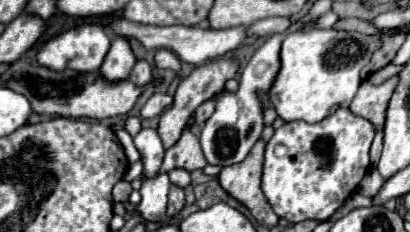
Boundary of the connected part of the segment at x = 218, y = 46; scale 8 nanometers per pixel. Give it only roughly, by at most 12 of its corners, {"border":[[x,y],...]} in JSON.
{"border":[[288,18],[244,28],[142,26],[114,20],[116,36],[168,48],[182,62],[204,64],[258,36],[284,32]]}

